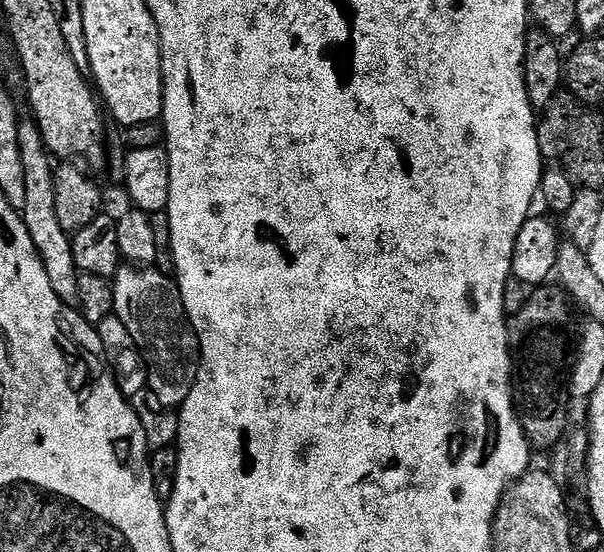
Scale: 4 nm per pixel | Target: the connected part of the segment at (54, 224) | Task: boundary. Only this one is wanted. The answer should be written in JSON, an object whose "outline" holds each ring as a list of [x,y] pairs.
{"outline":[[[28,119],[20,121],[19,130],[19,145],[22,150],[27,186],[26,206],[23,209],[25,224],[44,262],[52,288],[62,301],[74,305],[79,294],[78,278],[81,272],[74,260],[72,237],[62,228],[59,218],[56,217],[55,178],[53,177],[55,164],[49,149],[45,147],[41,132],[37,129],[36,119]]]}

